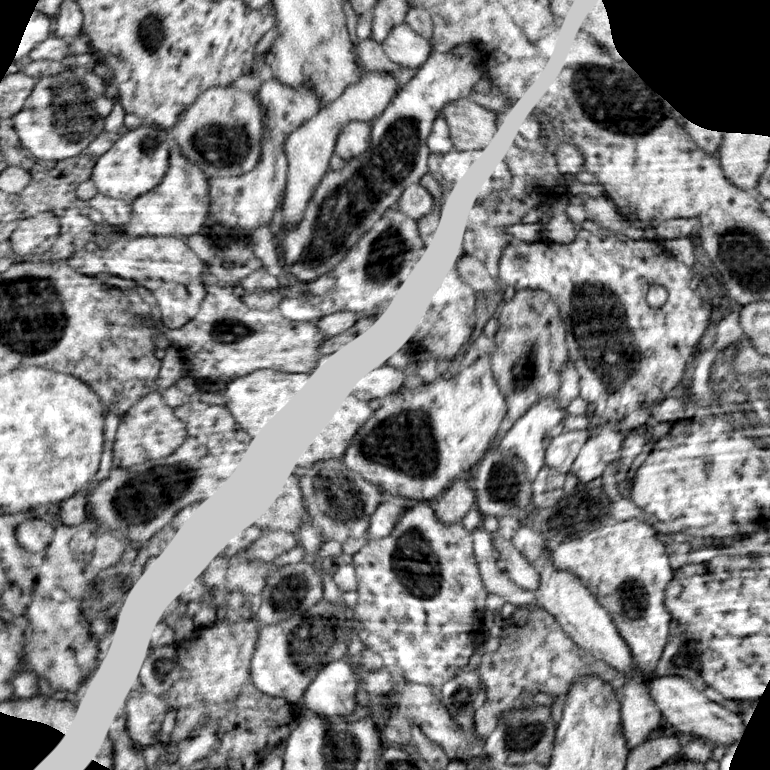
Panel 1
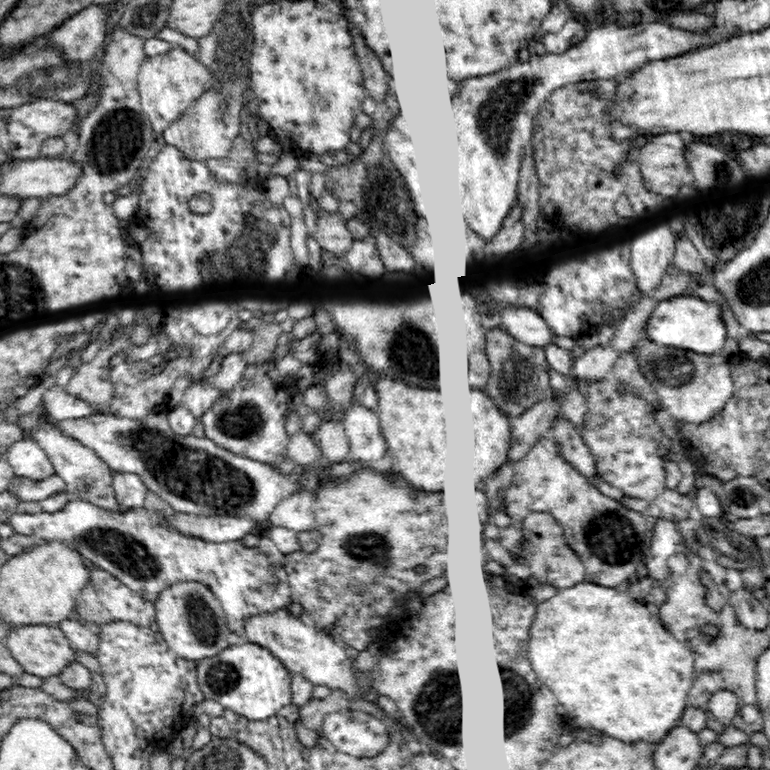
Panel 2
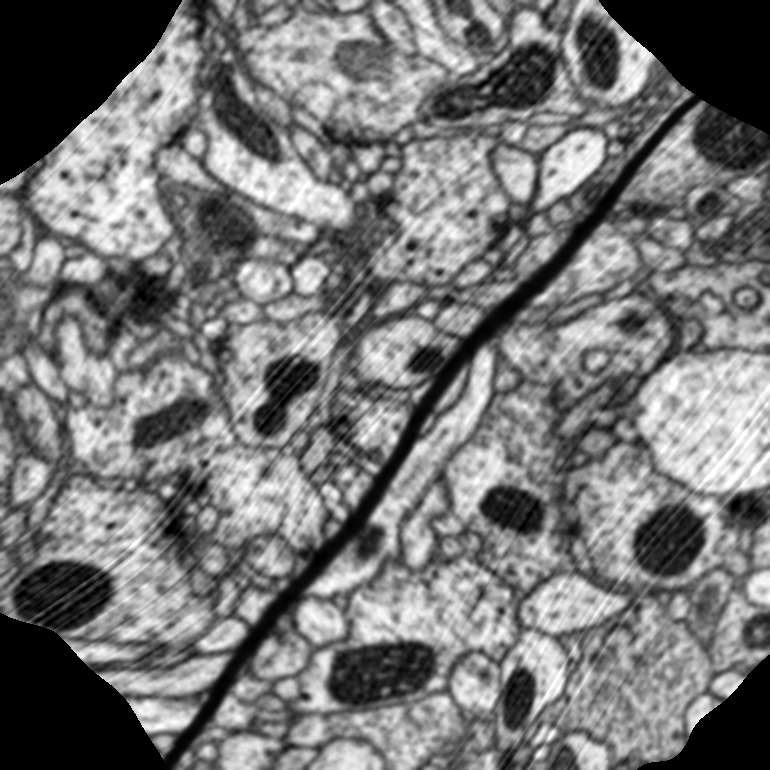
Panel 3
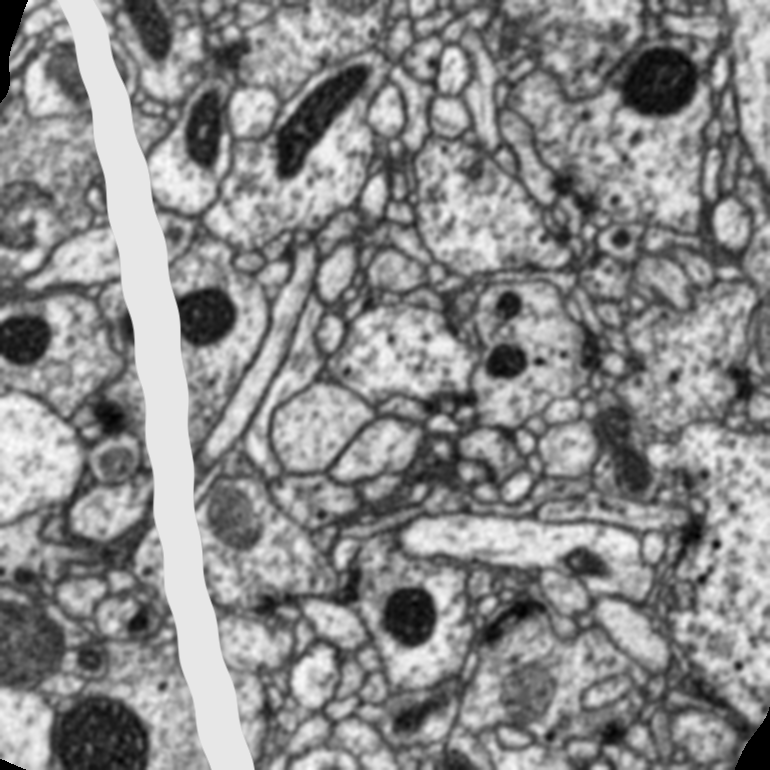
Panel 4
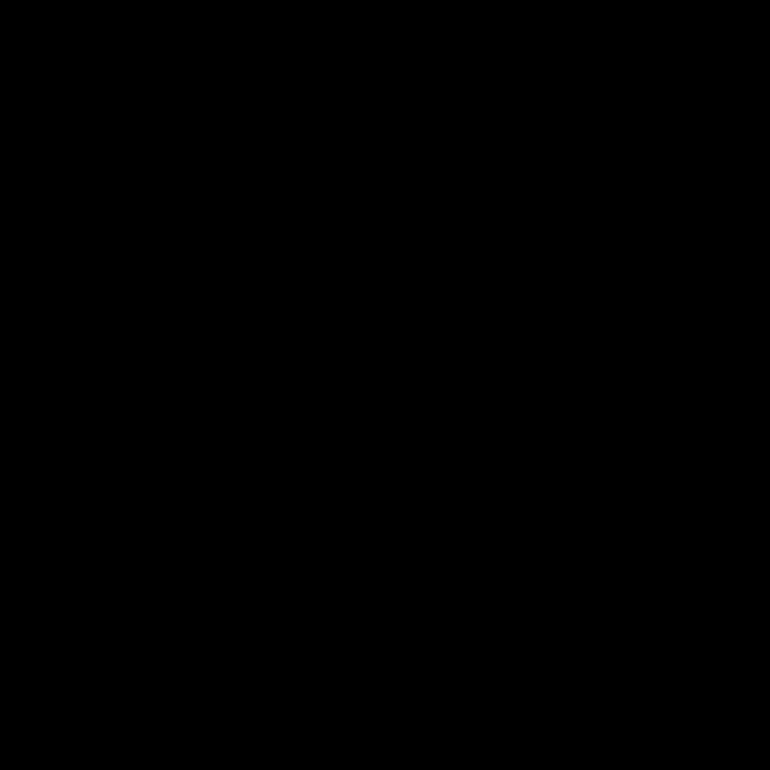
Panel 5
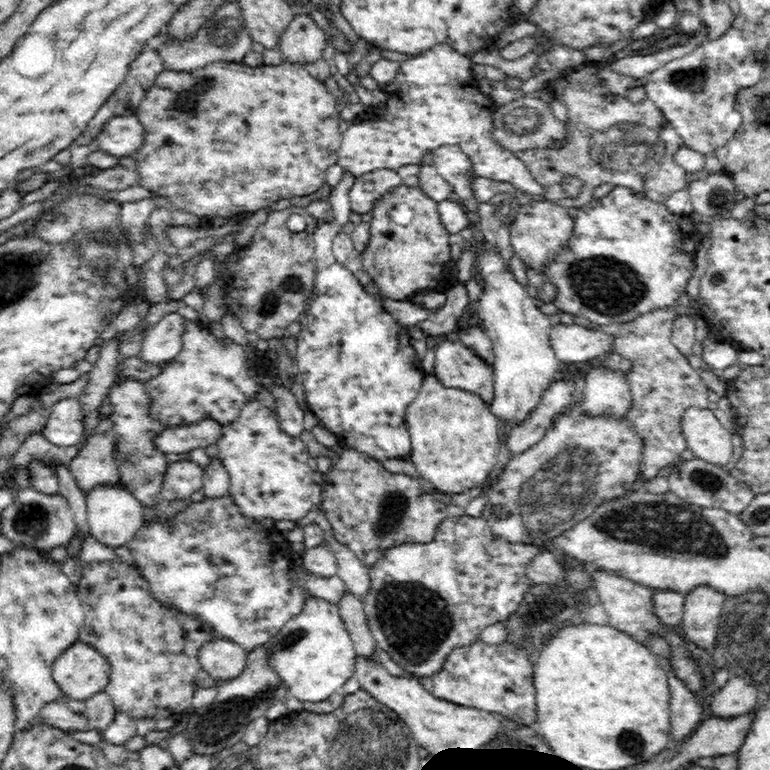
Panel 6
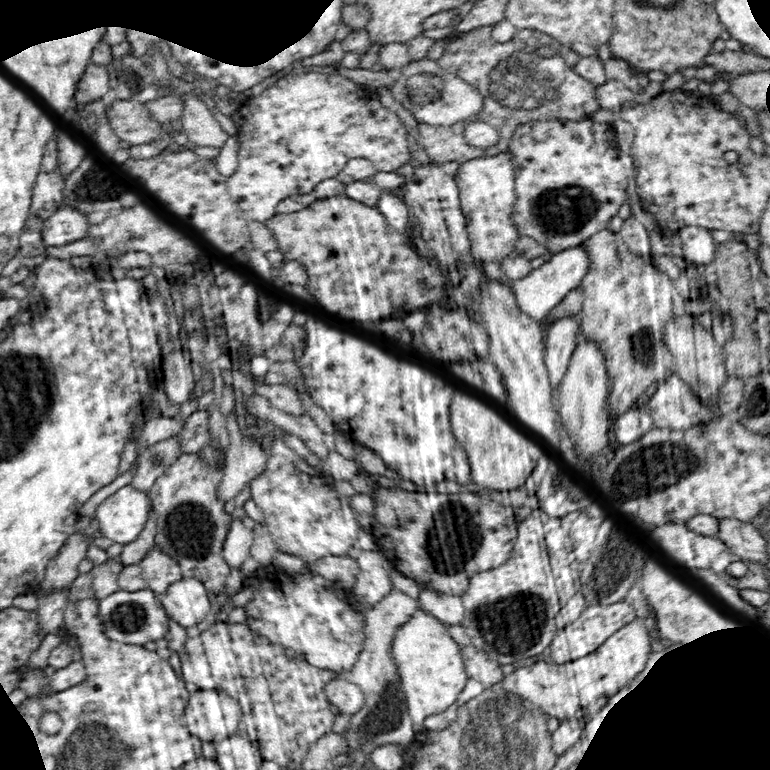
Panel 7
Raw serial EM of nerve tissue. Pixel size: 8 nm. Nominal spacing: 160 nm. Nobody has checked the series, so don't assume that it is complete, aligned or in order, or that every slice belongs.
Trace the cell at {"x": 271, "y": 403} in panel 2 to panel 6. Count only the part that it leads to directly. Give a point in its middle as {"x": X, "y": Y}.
{"x": 292, "y": 417}

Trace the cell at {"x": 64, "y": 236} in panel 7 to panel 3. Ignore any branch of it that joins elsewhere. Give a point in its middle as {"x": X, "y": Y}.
{"x": 29, "y": 481}

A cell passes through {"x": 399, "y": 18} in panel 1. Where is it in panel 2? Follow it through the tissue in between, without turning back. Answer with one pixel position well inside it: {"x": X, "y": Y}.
{"x": 29, "y": 491}

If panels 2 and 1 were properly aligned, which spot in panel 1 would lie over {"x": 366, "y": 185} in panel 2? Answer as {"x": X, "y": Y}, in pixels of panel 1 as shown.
{"x": 604, "y": 496}

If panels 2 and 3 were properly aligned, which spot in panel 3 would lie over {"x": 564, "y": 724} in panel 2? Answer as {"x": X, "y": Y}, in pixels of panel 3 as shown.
{"x": 734, "y": 505}

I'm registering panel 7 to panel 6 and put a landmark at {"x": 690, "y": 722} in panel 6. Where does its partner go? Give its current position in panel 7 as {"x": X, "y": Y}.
{"x": 758, "y": 603}

